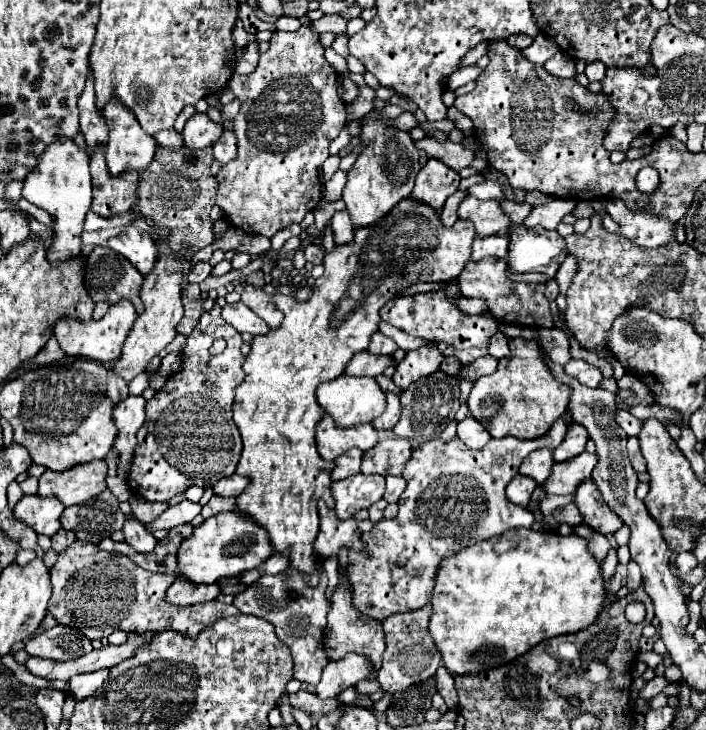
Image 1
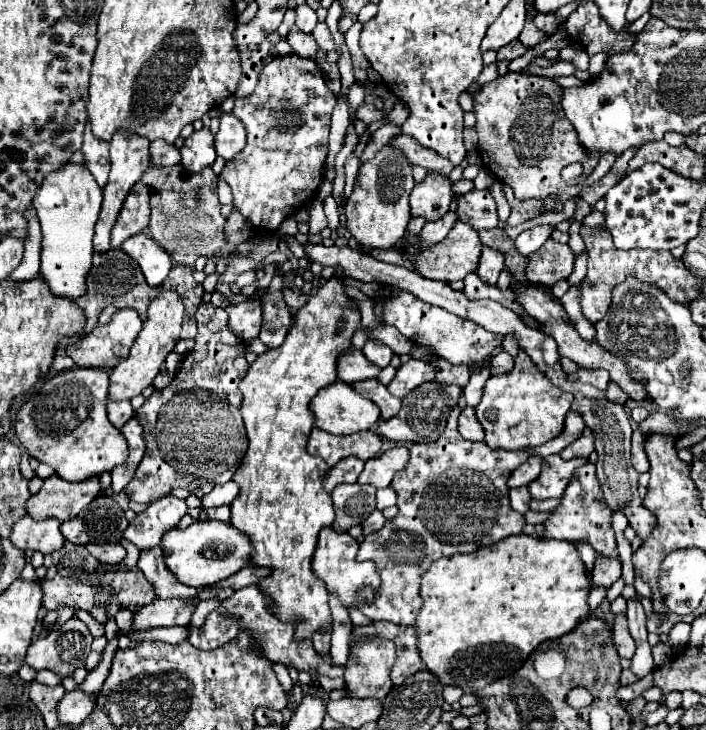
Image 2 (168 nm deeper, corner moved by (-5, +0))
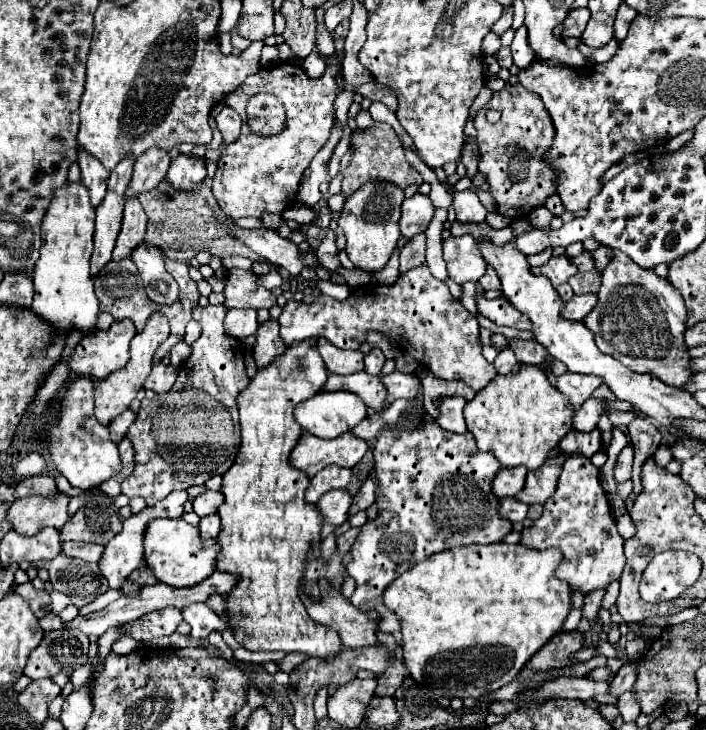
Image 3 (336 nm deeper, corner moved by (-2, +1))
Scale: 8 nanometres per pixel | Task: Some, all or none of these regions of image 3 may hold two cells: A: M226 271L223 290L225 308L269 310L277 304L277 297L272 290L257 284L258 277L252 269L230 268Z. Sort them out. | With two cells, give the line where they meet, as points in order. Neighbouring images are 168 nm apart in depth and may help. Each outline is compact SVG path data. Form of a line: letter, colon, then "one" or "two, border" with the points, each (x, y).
A: one

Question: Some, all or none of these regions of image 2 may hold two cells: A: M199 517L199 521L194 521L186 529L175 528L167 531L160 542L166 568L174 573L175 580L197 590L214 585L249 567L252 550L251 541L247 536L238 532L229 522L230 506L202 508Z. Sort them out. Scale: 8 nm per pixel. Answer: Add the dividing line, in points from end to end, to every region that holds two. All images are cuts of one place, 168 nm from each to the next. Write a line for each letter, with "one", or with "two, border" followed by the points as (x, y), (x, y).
A: two, border (200, 520), (217, 519), (229, 522)

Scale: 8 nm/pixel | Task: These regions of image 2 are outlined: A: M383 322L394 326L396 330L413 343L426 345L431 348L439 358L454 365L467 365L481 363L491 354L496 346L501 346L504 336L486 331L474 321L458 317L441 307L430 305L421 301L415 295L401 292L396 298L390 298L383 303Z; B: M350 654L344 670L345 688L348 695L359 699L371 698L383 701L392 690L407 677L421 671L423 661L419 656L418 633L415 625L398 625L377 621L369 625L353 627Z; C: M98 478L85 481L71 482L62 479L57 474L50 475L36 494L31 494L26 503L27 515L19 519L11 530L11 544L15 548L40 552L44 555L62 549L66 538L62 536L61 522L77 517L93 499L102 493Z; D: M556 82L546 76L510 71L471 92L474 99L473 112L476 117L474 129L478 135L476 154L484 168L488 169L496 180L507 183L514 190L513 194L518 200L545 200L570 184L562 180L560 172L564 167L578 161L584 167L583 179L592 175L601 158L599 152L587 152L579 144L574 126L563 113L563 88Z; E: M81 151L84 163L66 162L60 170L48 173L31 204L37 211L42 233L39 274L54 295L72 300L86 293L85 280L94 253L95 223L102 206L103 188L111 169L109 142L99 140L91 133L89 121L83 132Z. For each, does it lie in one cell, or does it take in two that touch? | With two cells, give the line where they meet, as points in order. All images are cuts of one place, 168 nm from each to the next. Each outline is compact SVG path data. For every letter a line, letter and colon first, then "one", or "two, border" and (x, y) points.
A: one
B: two, border (352, 637), (382, 636), (395, 645), (395, 661), (389, 673), (393, 685)
C: two, border (27, 514), (35, 519), (54, 516), (60, 522)
D: one
E: two, border (84, 162), (93, 179), (102, 188)

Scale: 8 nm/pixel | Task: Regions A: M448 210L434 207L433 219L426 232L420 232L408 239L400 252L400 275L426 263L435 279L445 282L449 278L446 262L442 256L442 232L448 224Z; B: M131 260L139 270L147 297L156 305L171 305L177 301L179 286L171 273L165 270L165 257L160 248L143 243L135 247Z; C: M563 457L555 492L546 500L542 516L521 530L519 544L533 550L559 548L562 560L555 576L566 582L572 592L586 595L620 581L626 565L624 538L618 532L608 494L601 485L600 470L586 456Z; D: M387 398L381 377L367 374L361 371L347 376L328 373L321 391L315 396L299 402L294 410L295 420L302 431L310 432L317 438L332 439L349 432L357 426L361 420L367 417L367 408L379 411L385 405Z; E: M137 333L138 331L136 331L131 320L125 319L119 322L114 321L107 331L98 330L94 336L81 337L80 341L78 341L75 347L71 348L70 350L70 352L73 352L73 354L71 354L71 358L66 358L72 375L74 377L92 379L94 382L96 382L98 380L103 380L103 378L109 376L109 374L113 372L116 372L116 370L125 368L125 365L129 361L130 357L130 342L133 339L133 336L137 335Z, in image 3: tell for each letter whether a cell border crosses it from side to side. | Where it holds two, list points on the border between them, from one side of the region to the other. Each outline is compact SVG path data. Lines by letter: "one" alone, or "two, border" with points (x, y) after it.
A: two, border (424, 232), (425, 247), (426, 262)
B: one
C: one
D: two, border (321, 391), (352, 391), (368, 407)
E: one

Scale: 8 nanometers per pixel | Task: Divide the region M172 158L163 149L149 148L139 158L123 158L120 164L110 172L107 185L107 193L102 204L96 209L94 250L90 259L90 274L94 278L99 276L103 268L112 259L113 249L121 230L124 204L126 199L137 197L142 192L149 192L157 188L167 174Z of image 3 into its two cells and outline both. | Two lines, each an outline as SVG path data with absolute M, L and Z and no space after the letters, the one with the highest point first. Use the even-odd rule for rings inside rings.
M149 148L135 159L131 182L127 185L125 198L137 197L142 192L157 188L167 174L172 158L163 149Z
M123 158L110 172L107 193L96 209L94 250L90 259L90 274L99 276L112 259L113 249L121 230L125 191L131 182L135 159Z

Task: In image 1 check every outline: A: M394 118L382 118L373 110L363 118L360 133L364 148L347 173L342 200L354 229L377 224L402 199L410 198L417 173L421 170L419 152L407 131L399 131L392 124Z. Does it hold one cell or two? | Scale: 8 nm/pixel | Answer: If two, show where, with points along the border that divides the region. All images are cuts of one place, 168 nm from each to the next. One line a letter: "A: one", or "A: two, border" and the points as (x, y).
A: one

